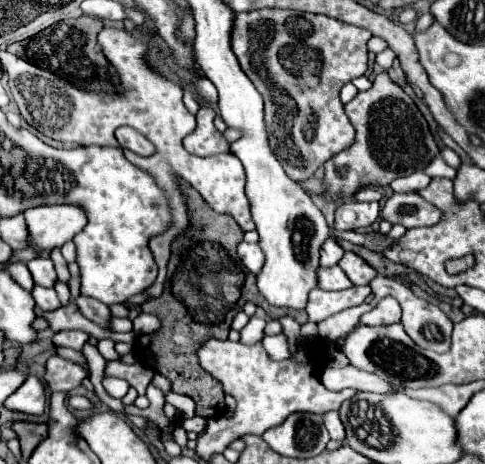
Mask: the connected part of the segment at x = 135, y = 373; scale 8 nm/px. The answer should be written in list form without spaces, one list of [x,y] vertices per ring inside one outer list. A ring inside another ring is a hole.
[[[108,362],[106,376],[118,376],[124,378],[130,386],[138,390],[138,394],[146,394],[146,388],[154,376],[154,370],[136,362],[136,364],[124,364],[124,362]]]

